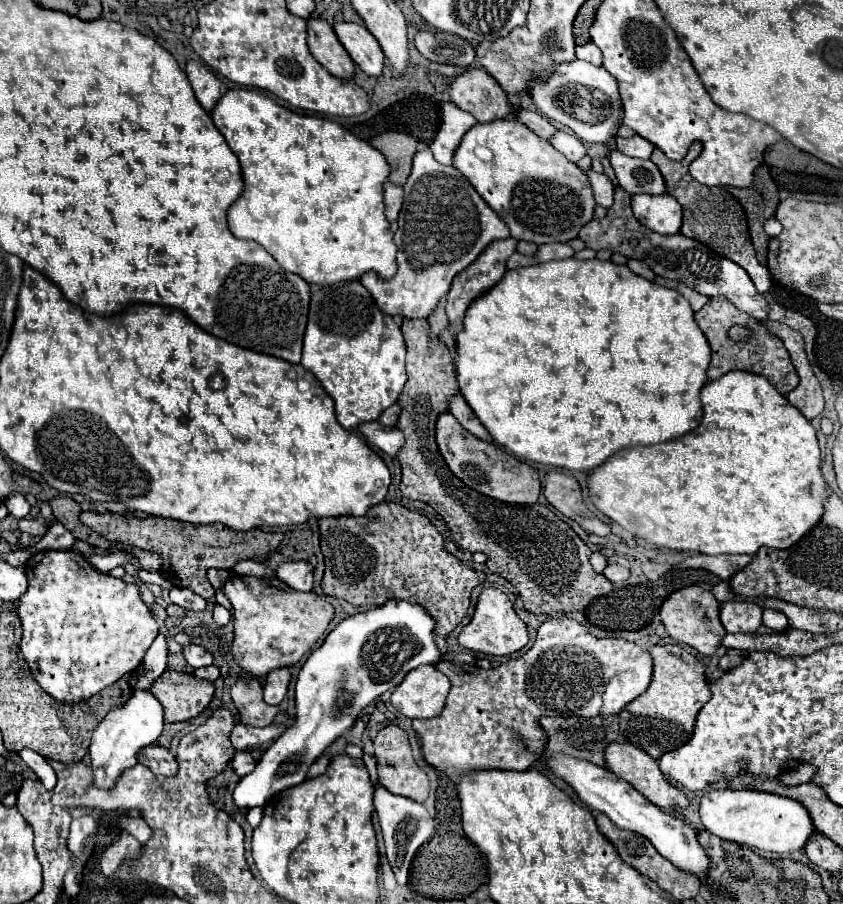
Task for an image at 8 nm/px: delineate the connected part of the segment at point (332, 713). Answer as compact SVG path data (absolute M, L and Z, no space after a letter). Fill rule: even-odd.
M389 599L387 603L383 603L379 607L373 607L373 609L361 611L353 617L343 619L325 637L323 645L317 647L309 655L309 659L305 661L305 665L299 671L297 685L295 685L295 707L297 707L295 725L289 727L285 731L285 735L281 735L277 739L277 743L273 743L263 753L261 761L255 765L255 769L249 775L239 779L239 783L233 791L233 803L243 811L253 809L253 807L263 807L267 803L267 799L271 799L273 795L305 781L309 765L325 751L325 747L329 747L343 731L347 731L351 727L357 713L367 703L375 701L389 689L395 689L411 669L425 665L425 663L435 665L441 661L443 653L439 651L439 647L433 639L433 629L435 629L435 619L421 605L409 603L403 599L401 601ZM387 629L399 631L399 637L403 635L403 643L407 645L407 651L411 655L407 657L407 663L403 663L401 667L387 665L387 671L389 671L387 679L377 681L377 679L371 679L371 671L367 669L367 665L361 659L361 649L379 631L387 631Z

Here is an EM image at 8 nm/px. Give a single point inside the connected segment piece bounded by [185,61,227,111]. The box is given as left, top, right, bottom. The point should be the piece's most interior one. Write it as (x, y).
(208, 88)

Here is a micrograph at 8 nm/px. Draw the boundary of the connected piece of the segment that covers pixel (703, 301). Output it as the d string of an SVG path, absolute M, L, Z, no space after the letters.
M679 283L679 285L677 285L677 291L679 291L679 293L681 293L689 303L691 303L691 309L693 309L693 311L699 311L699 309L701 309L701 307L705 307L705 305L707 305L707 301L709 301L705 295L701 295L701 293L693 291L691 287L687 287L687 285L683 285L683 283Z

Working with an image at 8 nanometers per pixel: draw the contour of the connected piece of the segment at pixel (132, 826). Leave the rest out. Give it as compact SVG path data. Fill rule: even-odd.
M121 817L117 827L131 833L139 843L147 843L153 837L153 829L143 819L125 819L125 817Z

